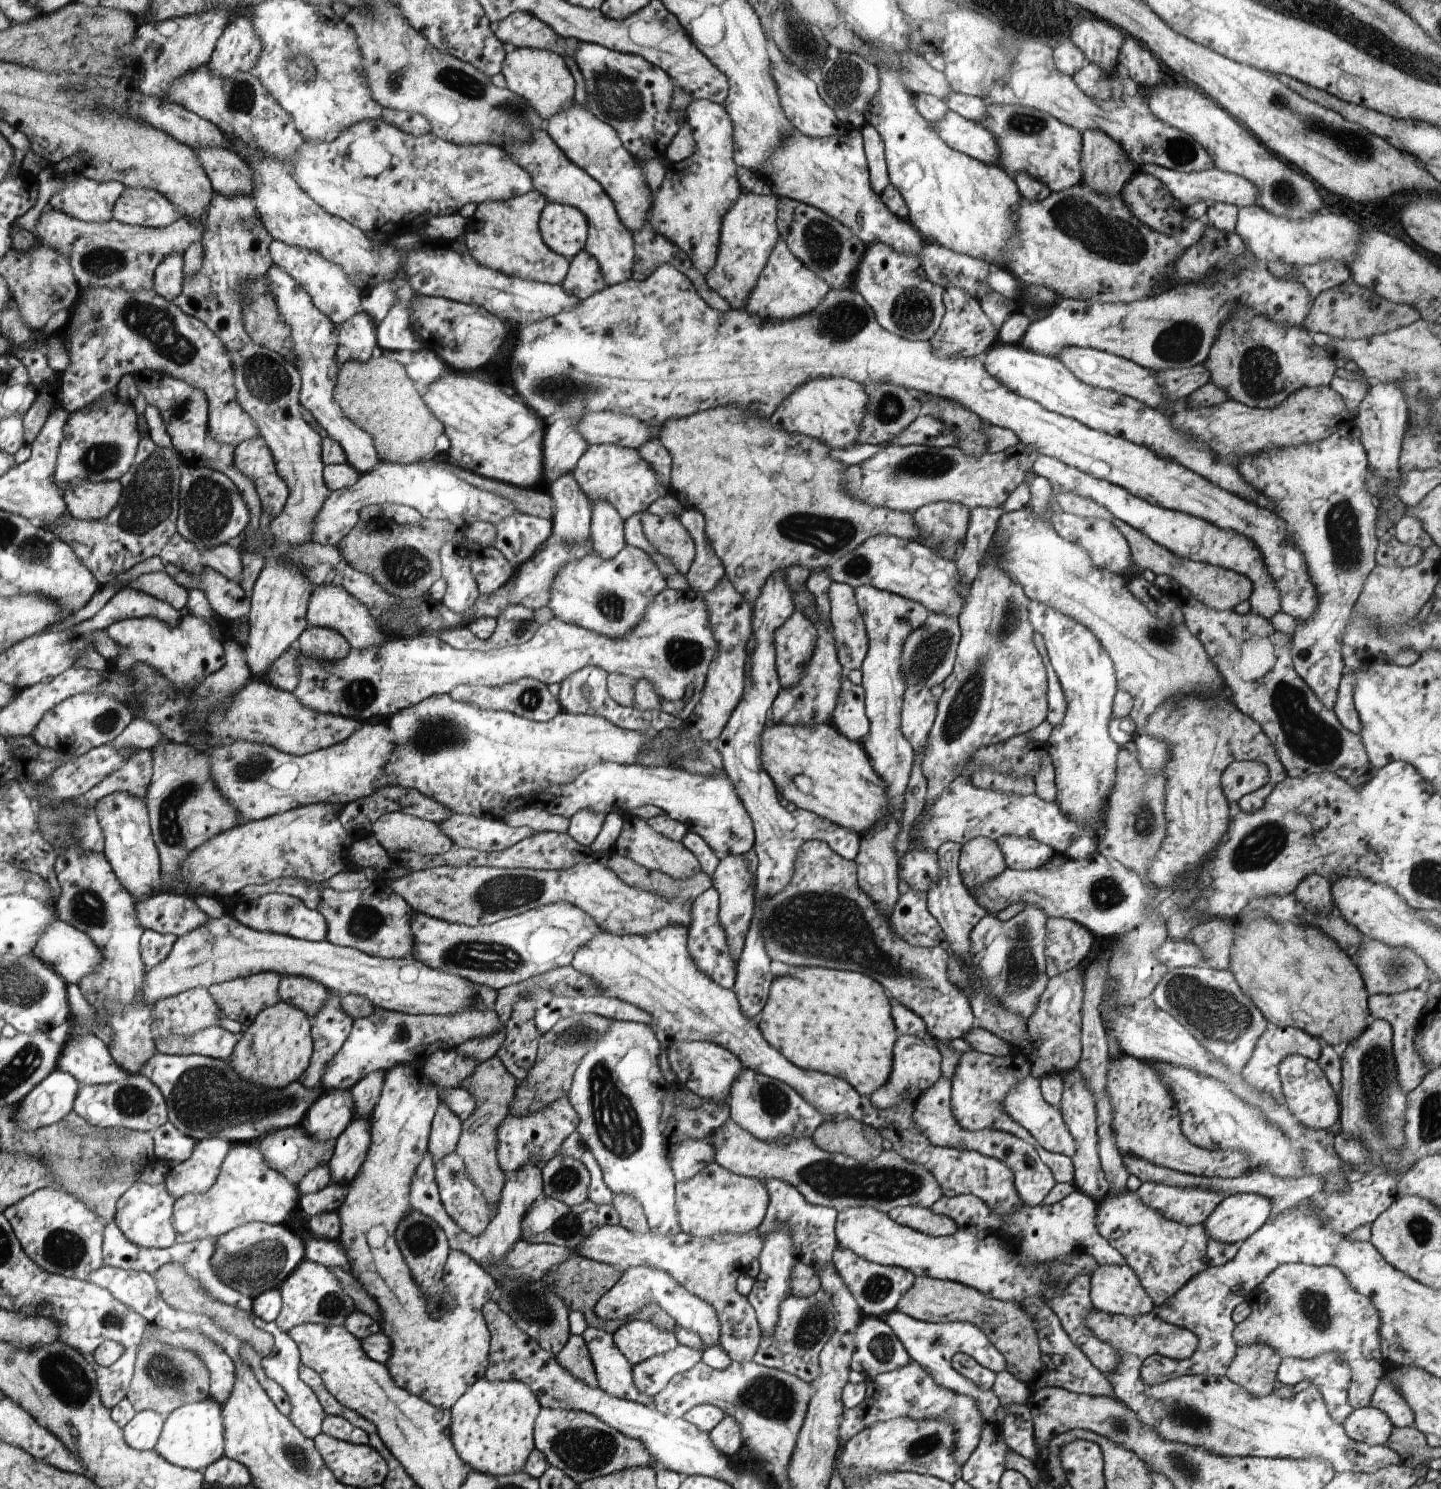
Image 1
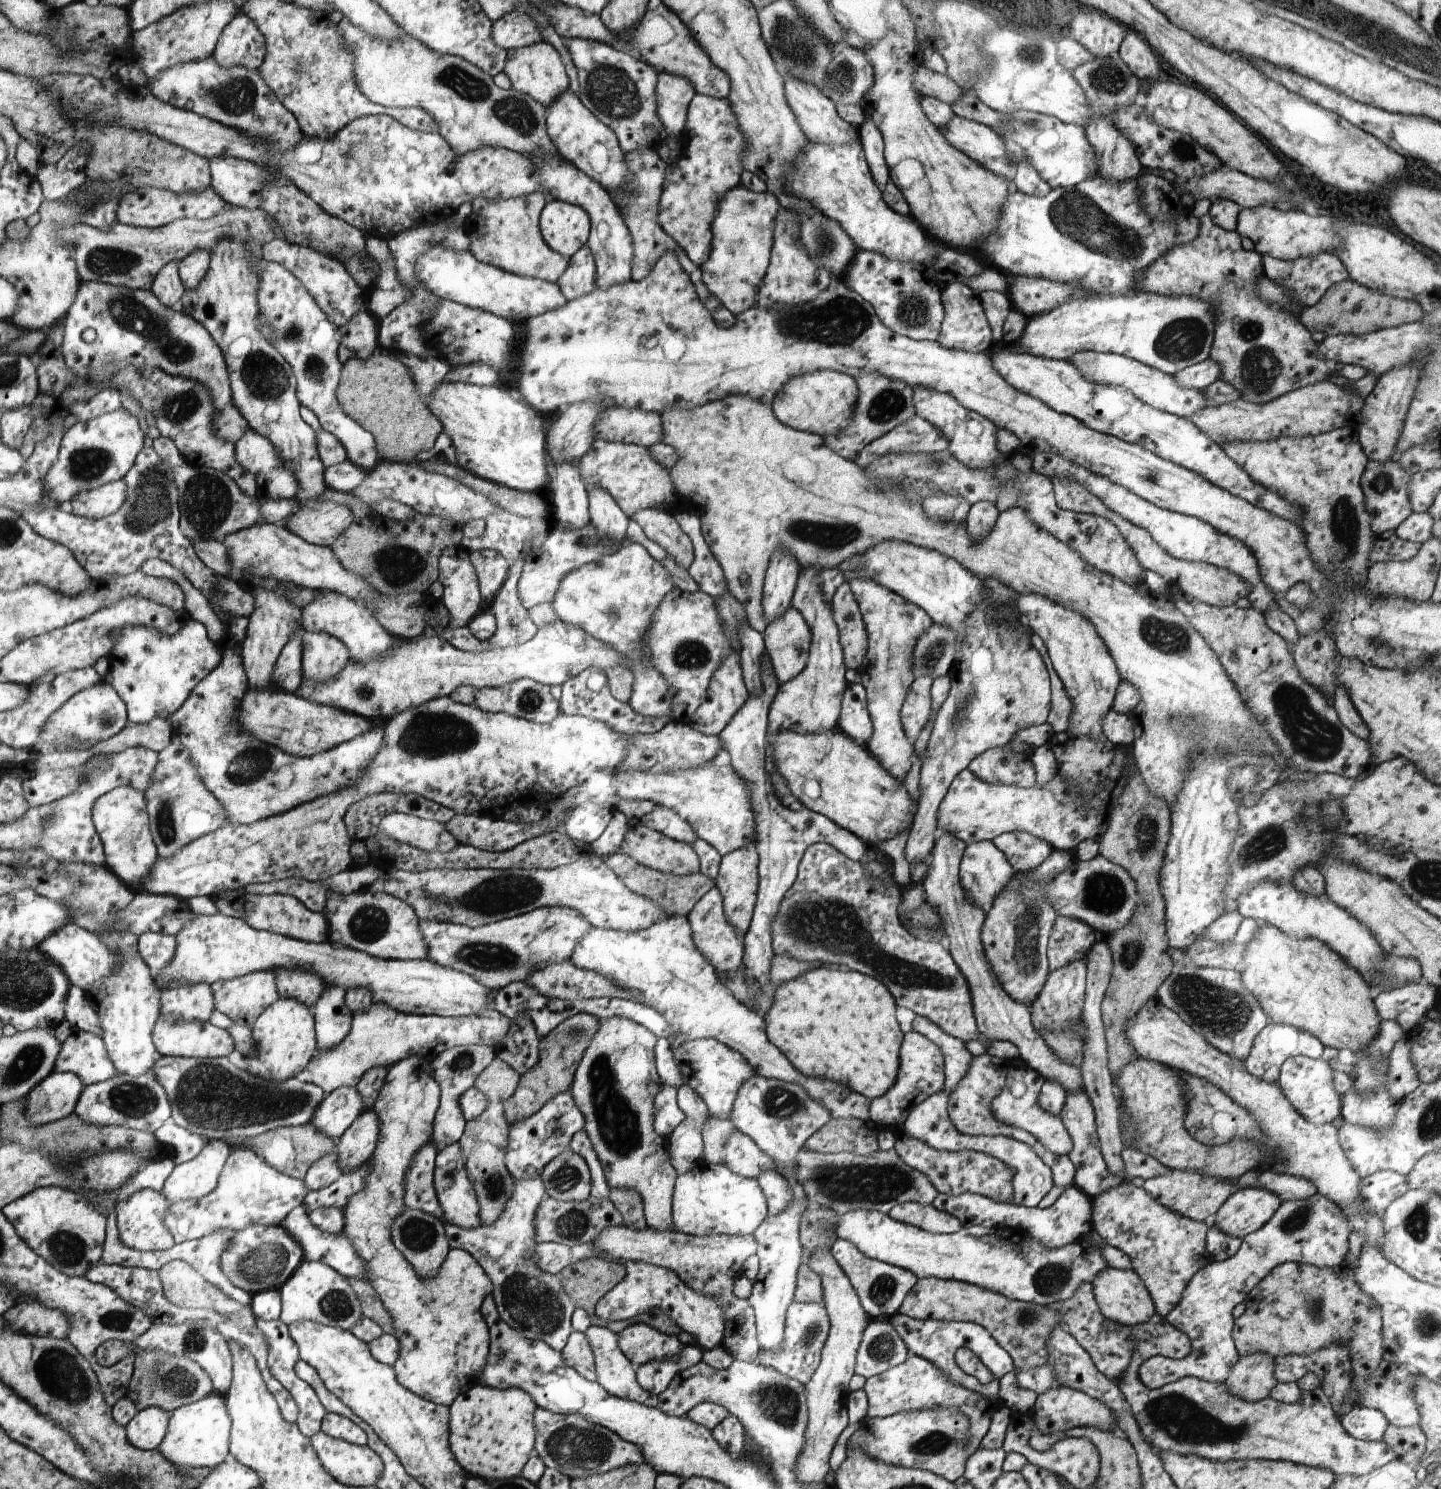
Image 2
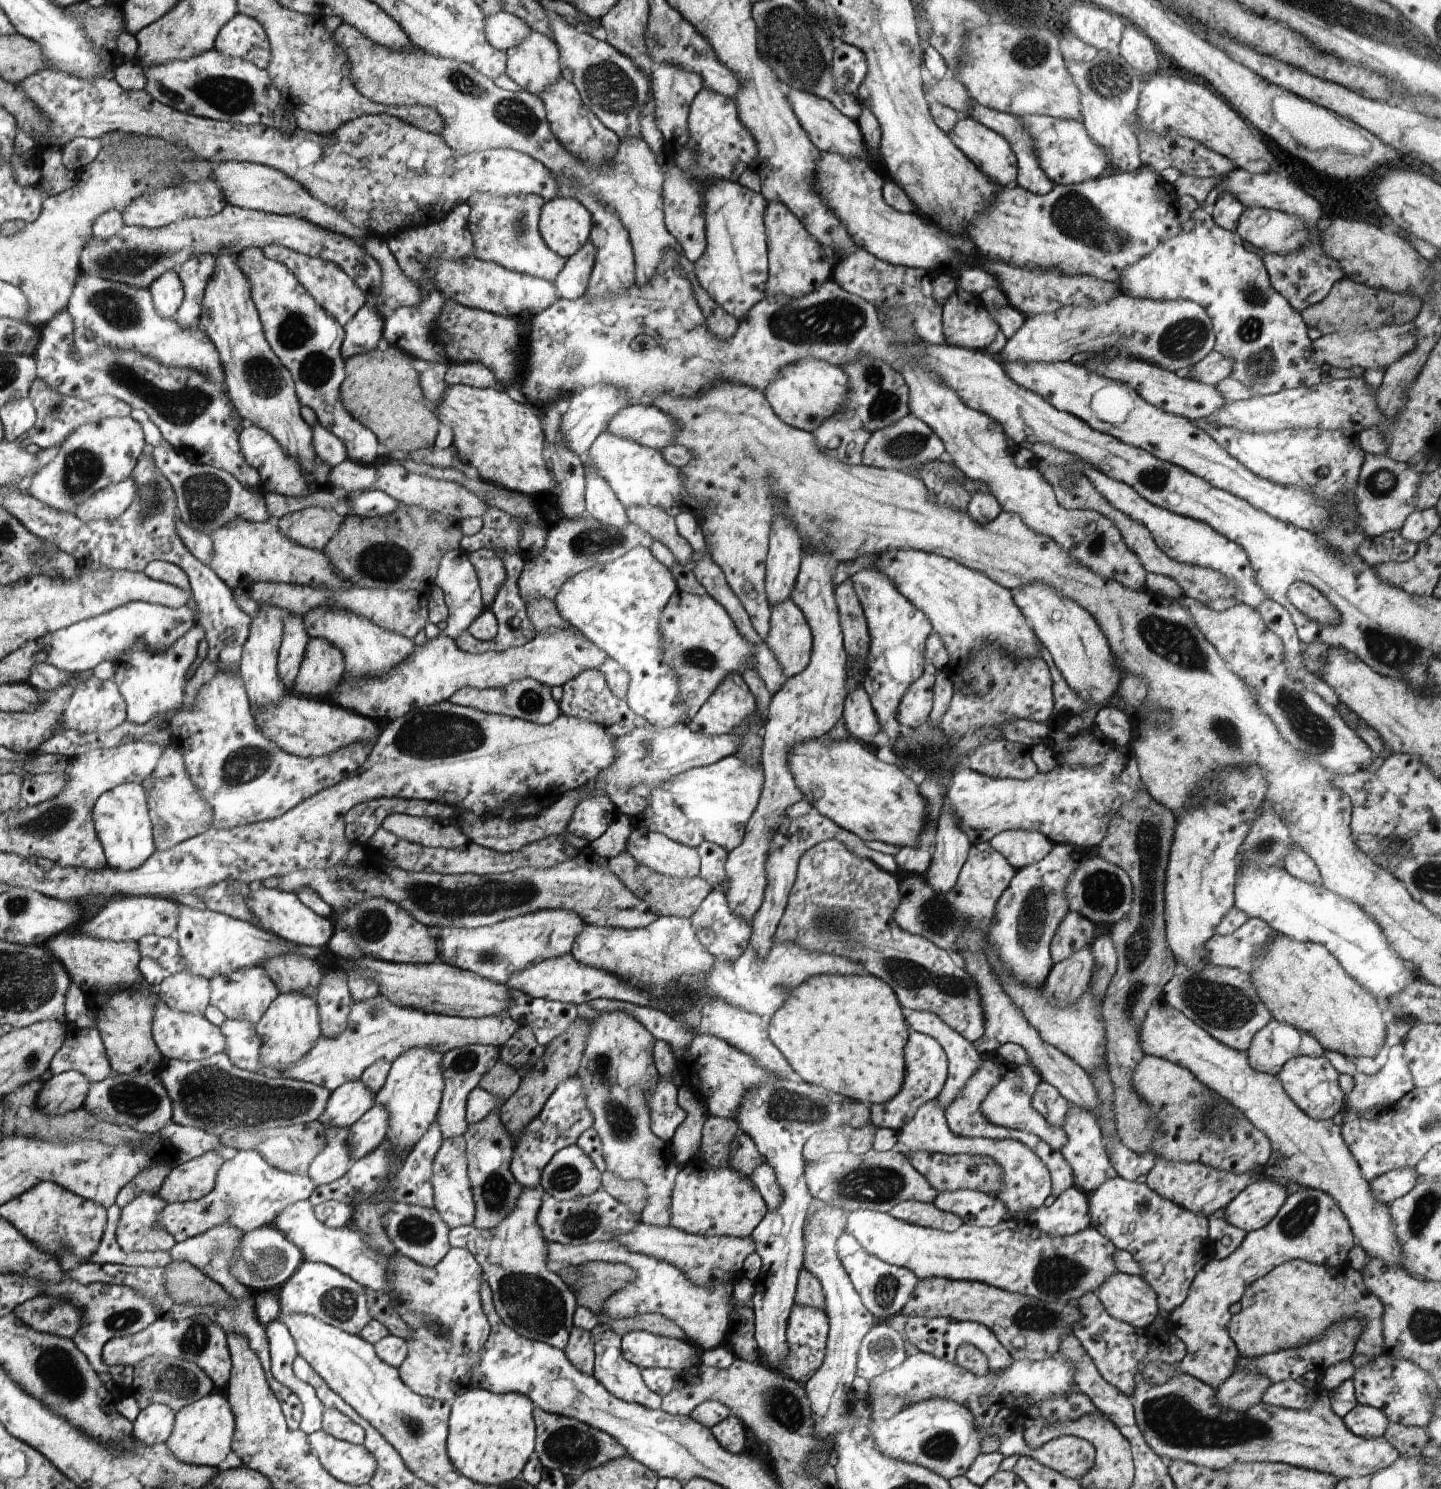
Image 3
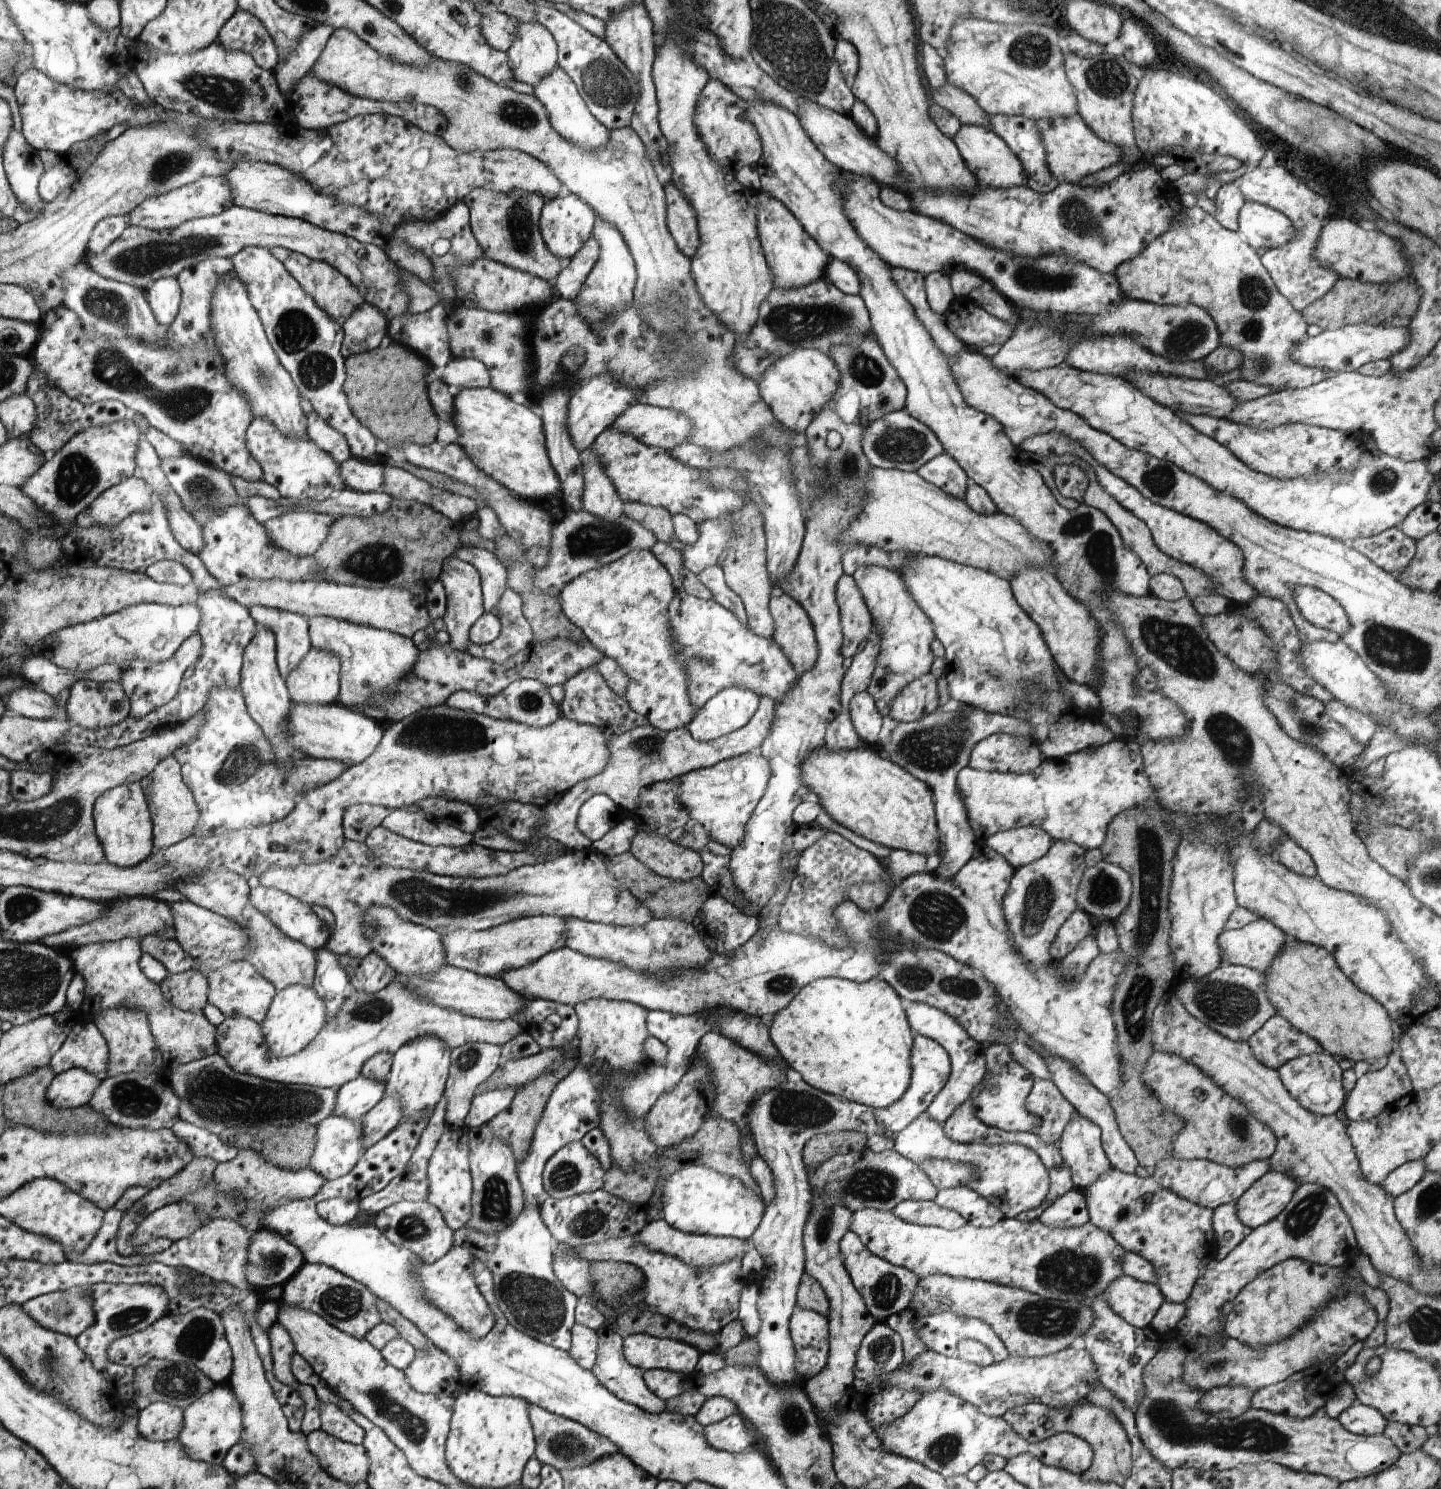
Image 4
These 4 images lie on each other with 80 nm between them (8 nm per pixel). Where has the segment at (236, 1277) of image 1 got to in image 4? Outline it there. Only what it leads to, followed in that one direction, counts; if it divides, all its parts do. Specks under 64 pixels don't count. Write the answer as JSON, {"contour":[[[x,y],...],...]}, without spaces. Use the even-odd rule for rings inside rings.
{"contour":[[[259,1228],[250,1236],[247,1282],[254,1291],[282,1286],[302,1264],[303,1252],[282,1235]]]}

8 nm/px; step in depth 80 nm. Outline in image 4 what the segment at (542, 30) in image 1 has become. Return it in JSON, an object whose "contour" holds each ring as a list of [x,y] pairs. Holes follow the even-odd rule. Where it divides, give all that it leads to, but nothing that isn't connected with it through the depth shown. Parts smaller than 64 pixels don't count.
{"contour":[[[489,8],[480,17],[480,33],[490,47],[505,52],[518,36],[517,20]]]}

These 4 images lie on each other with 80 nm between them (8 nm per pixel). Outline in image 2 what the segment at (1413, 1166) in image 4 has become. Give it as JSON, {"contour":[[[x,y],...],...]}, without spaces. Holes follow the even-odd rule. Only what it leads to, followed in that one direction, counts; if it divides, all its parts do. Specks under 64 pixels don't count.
{"contour":[[[1379,1171],[1359,1180],[1361,1208],[1381,1214],[1389,1204],[1409,1189],[1407,1176],[1397,1171]]]}

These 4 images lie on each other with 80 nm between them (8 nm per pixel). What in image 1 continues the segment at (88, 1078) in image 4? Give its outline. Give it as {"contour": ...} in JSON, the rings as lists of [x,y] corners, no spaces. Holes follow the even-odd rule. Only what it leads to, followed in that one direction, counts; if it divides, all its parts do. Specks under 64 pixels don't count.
{"contour":[[[53,1069],[14,1106],[15,1130],[30,1133],[56,1123],[71,1110],[79,1086],[69,1073]]]}

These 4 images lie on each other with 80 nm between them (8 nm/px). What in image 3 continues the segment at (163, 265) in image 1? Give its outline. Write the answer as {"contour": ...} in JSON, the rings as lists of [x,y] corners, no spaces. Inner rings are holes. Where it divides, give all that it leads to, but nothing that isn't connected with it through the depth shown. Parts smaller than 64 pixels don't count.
{"contour":[[[167,270],[147,289],[153,306],[161,318],[174,320],[183,299],[183,290],[177,278],[176,270]]]}

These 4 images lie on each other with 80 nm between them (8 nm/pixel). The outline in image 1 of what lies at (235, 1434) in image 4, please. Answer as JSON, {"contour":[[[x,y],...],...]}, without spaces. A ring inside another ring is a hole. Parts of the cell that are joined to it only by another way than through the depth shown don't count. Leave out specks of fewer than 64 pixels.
{"contour":[[[208,1396],[203,1401],[187,1403],[172,1410],[164,1418],[164,1426],[160,1430],[160,1436],[153,1450],[168,1463],[172,1463],[182,1469],[202,1471],[205,1467],[211,1465],[213,1461],[216,1461],[224,1454],[224,1428],[219,1405],[218,1402]]]}

